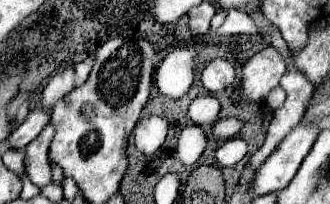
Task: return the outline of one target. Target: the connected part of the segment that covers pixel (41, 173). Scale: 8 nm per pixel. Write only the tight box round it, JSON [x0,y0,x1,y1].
[24,124,54,188]

